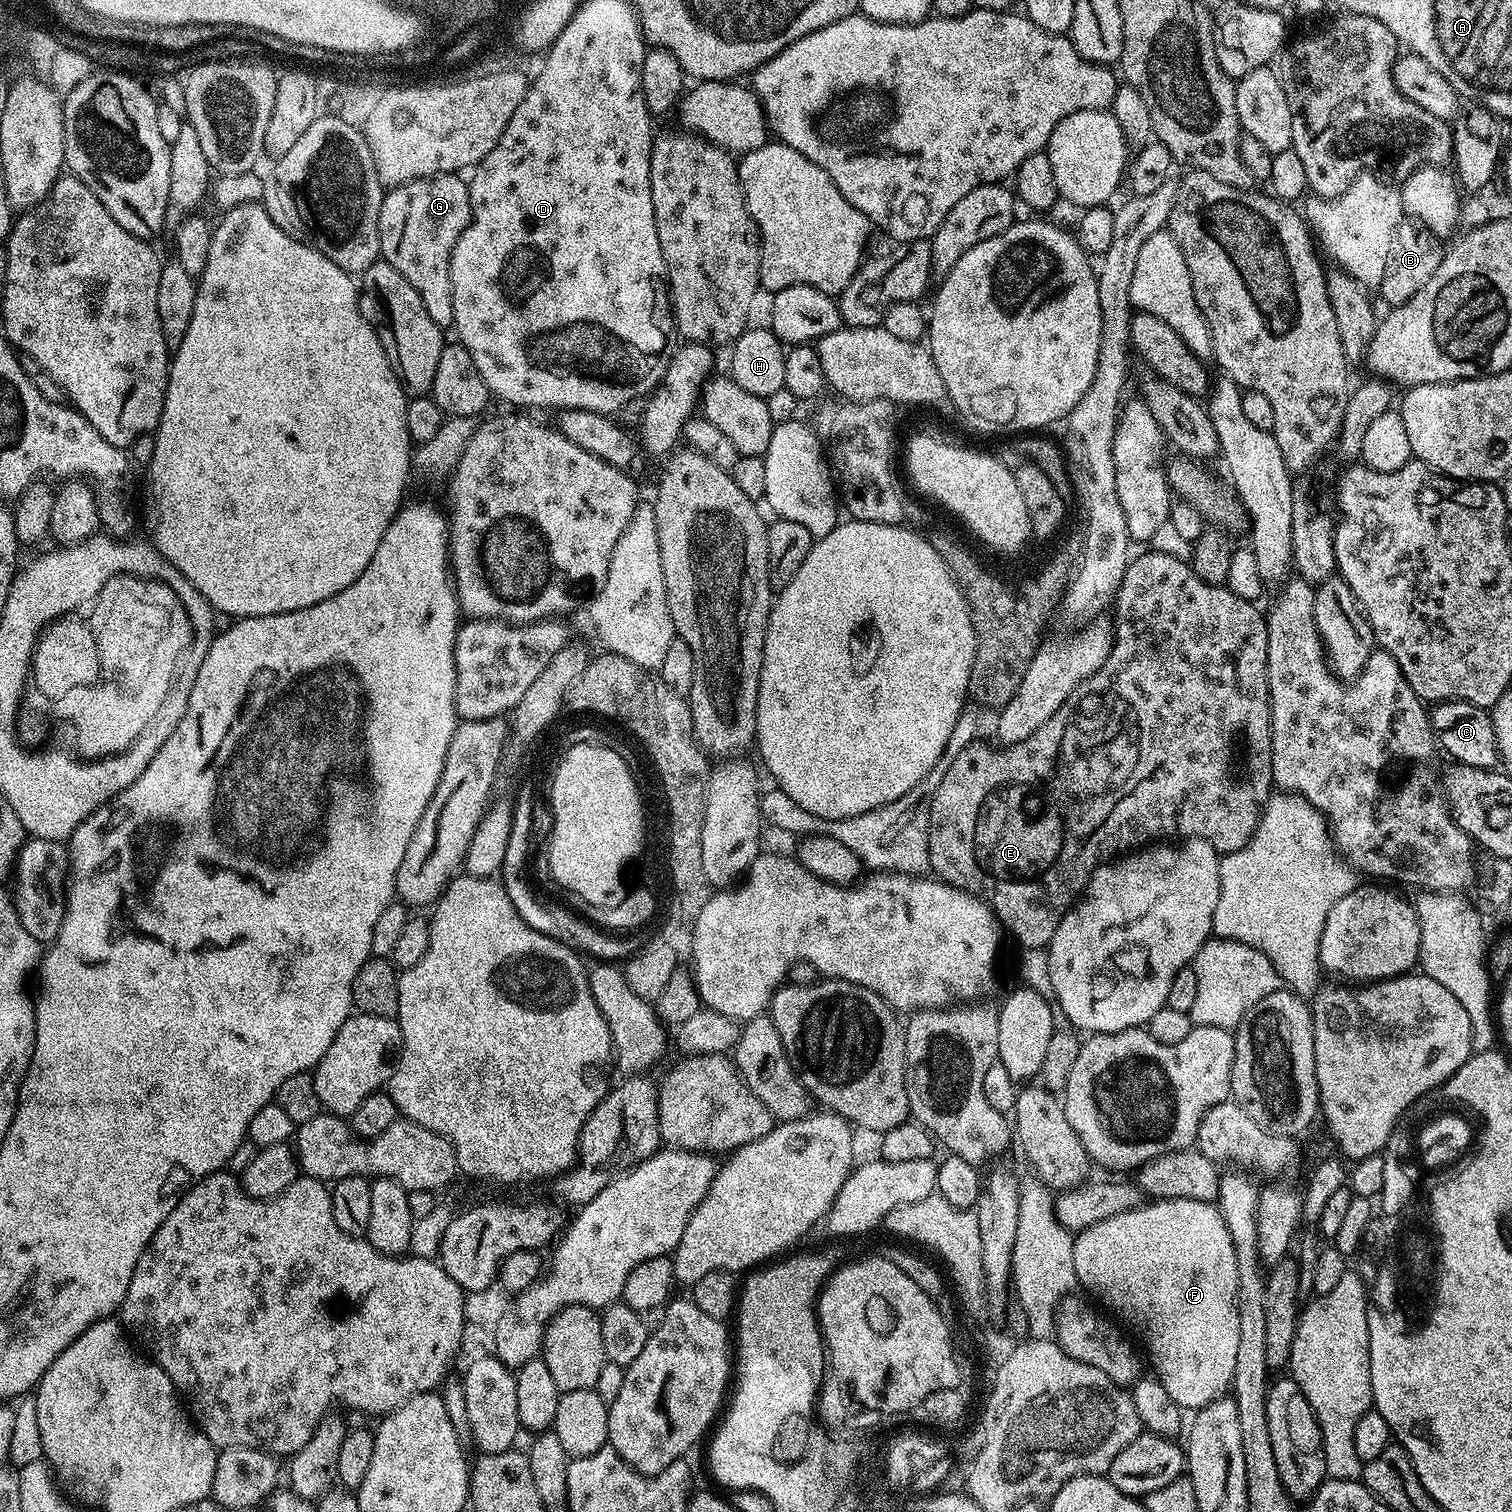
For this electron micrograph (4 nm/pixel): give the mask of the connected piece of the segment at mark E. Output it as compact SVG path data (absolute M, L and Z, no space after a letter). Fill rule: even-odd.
M1149 550L1141 556L1133 555L1128 562L1128 568L1124 571L1124 577L1120 583L1120 589L1116 592L1114 601L1114 609L1116 608L1116 616L1114 615L1114 631L1112 634L1112 649L1106 658L1106 662L1101 668L1094 673L1090 678L1086 678L1086 682L1082 682L1072 691L1070 698L1066 698L1066 702L1062 702L1062 706L1058 711L1051 716L1042 726L1038 726L1038 730L1034 730L1034 734L1030 734L1028 738L1017 744L1007 746L995 746L991 748L988 744L980 744L981 742L973 742L970 746L966 746L966 750L962 750L962 754L958 754L958 758L948 761L948 769L942 778L942 782L938 782L938 790L934 790L934 798L930 806L930 814L928 815L928 867L939 879L945 884L952 884L955 888L960 888L964 892L969 892L971 896L977 896L979 900L983 900L989 908L992 909L996 919L1001 925L1013 936L1019 943L1019 947L1023 948L1042 948L1047 949L1048 944L1054 938L1054 930L1058 930L1058 922L1062 922L1062 918L1068 912L1069 908L1076 903L1078 897L1083 893L1088 886L1088 880L1092 876L1092 872L1099 864L1107 864L1113 858L1119 857L1121 854L1127 853L1129 849L1136 850L1141 846L1151 845L1153 842L1163 841L1165 838L1191 838L1193 840L1205 840L1210 842L1210 846L1214 846L1214 850L1218 853L1233 852L1242 846L1246 846L1248 839L1254 834L1254 830L1258 826L1260 816L1264 813L1264 803L1268 801L1268 797L1274 791L1272 783L1272 703L1270 702L1270 690L1268 689L1268 621L1265 613L1256 609L1257 605L1253 601L1246 598L1238 598L1238 594L1231 592L1225 585L1211 584L1210 582L1202 582L1202 578L1198 578L1198 574L1194 574L1191 563L1187 559L1179 556L1171 556L1165 552L1157 552ZM1241 728L1248 735L1248 748L1252 751L1252 784L1248 784L1245 788L1239 788L1232 781L1232 776L1228 773L1228 763L1232 760L1232 739L1236 736L1236 731Z

